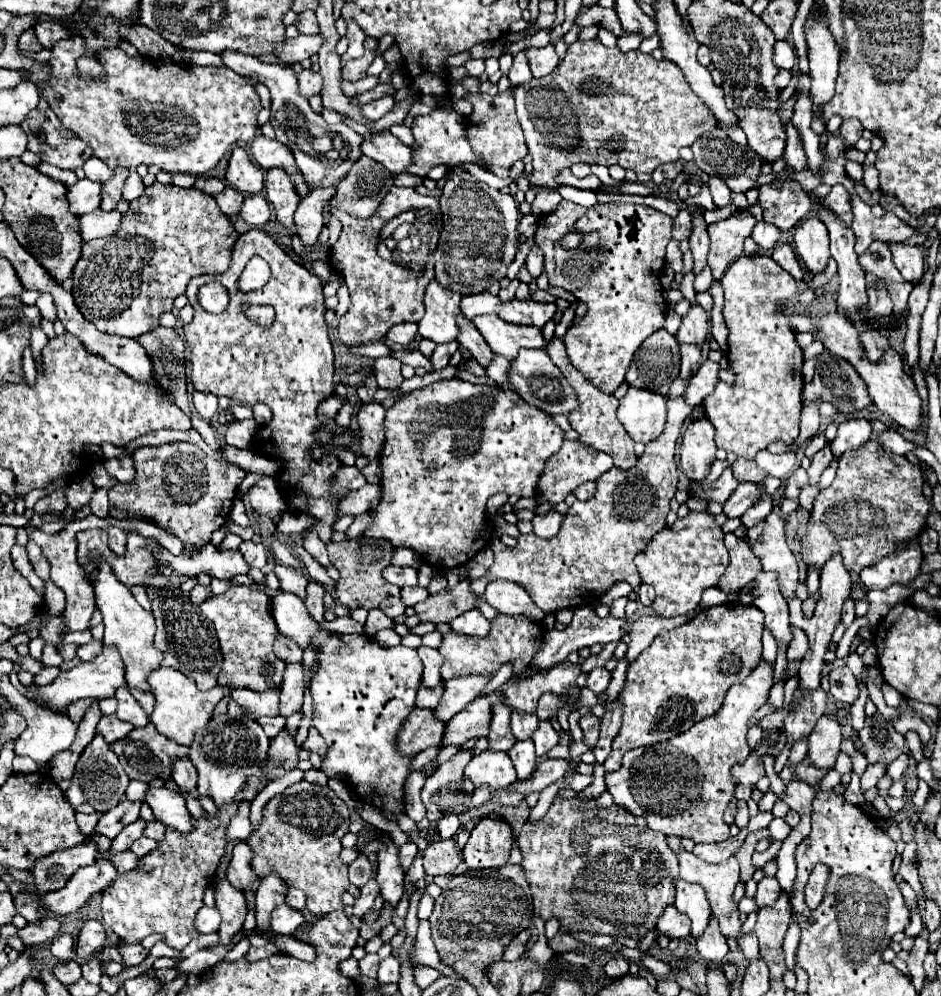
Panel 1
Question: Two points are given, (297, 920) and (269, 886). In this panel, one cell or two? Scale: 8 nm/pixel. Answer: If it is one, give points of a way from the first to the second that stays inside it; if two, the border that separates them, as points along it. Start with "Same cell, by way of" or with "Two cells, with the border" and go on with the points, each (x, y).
Two cells, with the border (271, 931), (270, 915), (273, 913), (273, 910), (277, 908), (277, 906), (280, 906), (281, 904), (285, 903)

